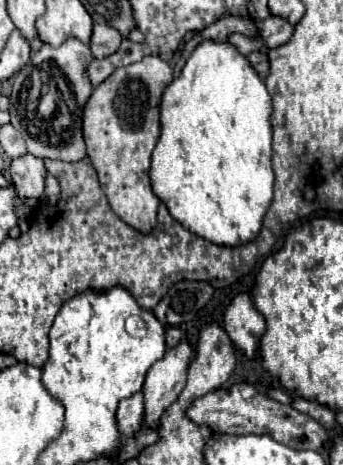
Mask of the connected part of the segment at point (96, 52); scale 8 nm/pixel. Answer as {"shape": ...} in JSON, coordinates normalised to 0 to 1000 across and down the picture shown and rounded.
{"shape":[[[277,54],[259,101],[265,101],[271,123],[277,123],[277,127],[294,127],[294,123],[329,118],[329,114],[347,105],[353,88],[359,88],[359,80],[353,80],[329,58]]]}

